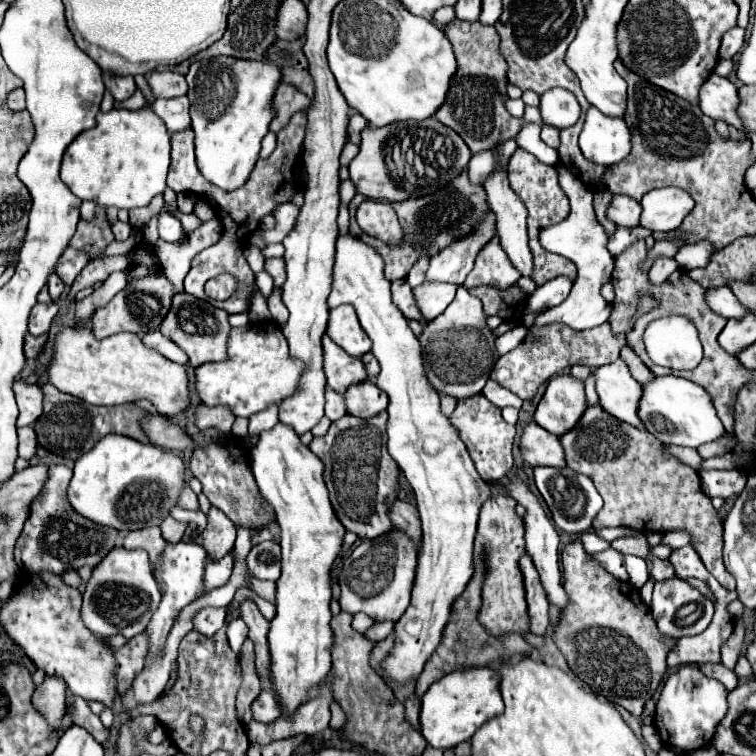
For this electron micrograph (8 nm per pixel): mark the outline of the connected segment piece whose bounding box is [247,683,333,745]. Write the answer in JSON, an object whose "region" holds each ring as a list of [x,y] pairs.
{"region":[[[323,683],[319,695],[311,699],[307,705],[303,705],[295,715],[291,715],[291,719],[277,719],[267,725],[251,721],[247,725],[247,735],[251,741],[261,743],[261,745],[269,741],[277,741],[277,739],[287,739],[291,735],[295,737],[299,733],[317,735],[329,727],[329,719],[331,719],[329,705],[331,703],[333,703],[331,683]]]}

